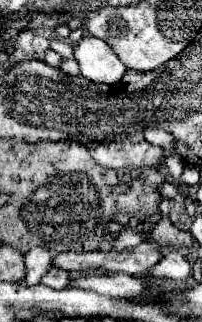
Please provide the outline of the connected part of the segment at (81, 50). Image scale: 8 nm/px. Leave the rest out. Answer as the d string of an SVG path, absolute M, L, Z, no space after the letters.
M83 37L75 47L75 61L85 79L113 85L121 81L127 67L117 59L113 49L97 37Z

